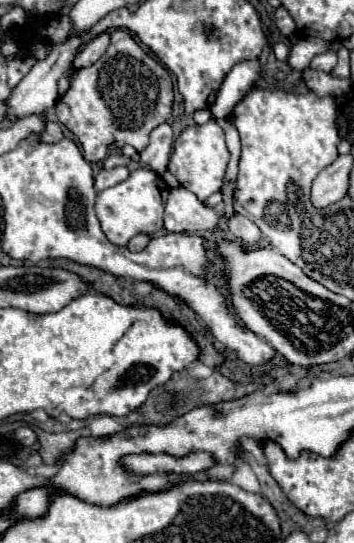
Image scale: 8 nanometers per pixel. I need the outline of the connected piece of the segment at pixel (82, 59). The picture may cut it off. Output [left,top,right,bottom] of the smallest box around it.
[72,32,110,70]

